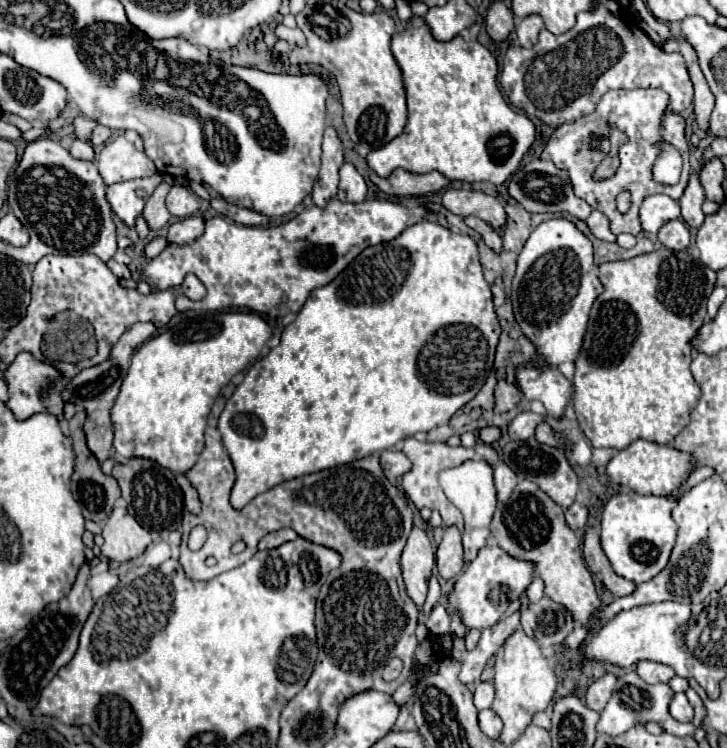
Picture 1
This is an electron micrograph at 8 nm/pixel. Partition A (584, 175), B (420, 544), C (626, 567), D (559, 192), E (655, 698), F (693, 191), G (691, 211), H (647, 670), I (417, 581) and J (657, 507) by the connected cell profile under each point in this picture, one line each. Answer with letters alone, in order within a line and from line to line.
A
B I
C J
D
E
F G
H

